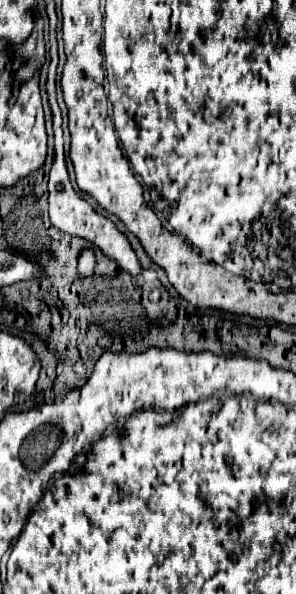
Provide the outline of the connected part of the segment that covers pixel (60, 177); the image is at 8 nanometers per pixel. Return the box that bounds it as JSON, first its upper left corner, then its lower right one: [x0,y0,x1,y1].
[48,97,142,275]

